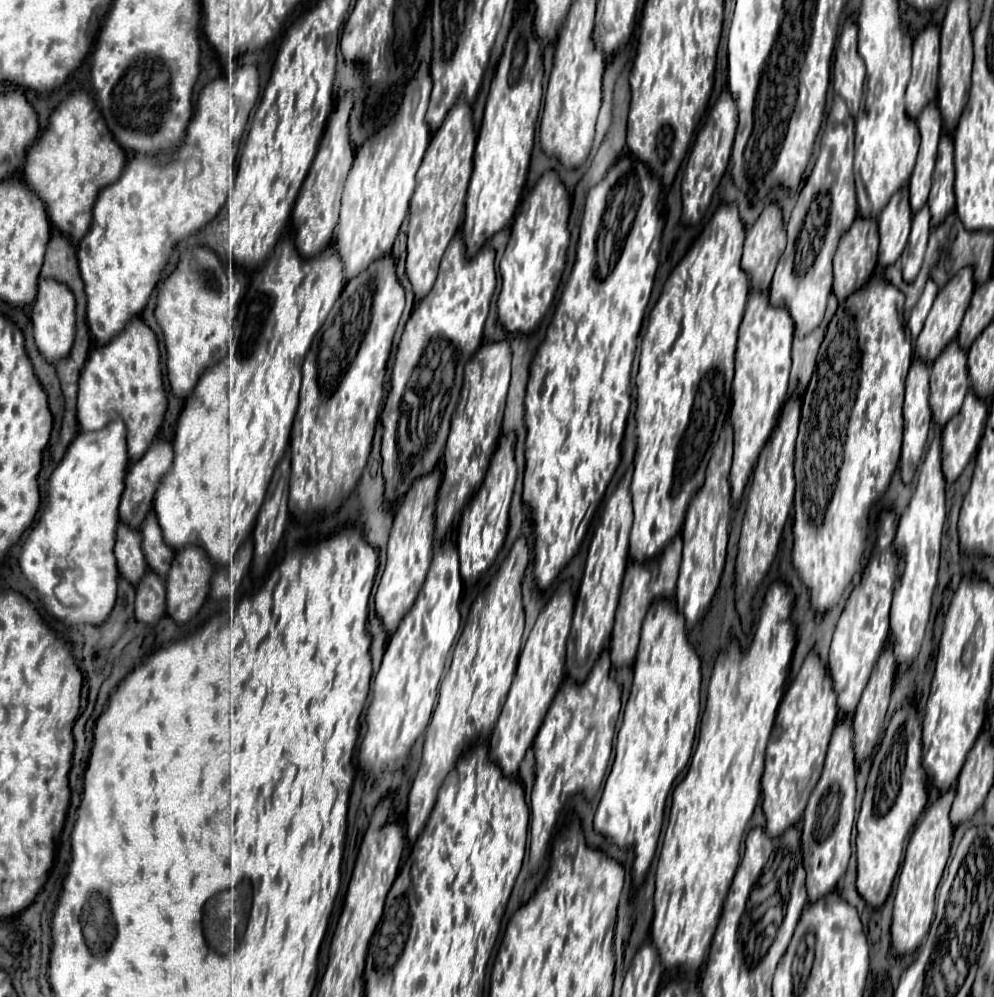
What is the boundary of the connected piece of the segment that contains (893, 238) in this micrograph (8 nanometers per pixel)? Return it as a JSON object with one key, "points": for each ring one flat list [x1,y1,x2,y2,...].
{"points":[[904,185,892,195,892,199,878,215,878,231,880,231,878,265,880,267,892,265,900,257,910,233,910,221,912,221,912,211,908,205,908,187]]}

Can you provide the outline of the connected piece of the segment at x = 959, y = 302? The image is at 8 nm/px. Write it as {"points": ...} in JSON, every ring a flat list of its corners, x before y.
{"points":[[964,267,938,291,934,305,928,313,928,319,924,323,924,329,922,329,922,333,918,335,918,341,916,341,916,355,922,357,926,363,932,363,940,355,940,351,946,347,946,343,950,343,958,335,958,327,962,323,962,317,964,317,964,311,970,303,974,287,976,287,974,285,974,269]]}

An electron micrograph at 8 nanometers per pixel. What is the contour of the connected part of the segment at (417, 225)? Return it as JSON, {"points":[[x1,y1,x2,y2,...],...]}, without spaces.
{"points":[[458,97,456,105,448,111,440,129,432,135,426,155,416,173,416,189,410,201,408,223,408,259,406,275,414,287,416,301,420,301,434,285,440,259,456,233,462,213,466,187,472,173,472,149,476,145,476,129,472,123,472,111,464,97]]}

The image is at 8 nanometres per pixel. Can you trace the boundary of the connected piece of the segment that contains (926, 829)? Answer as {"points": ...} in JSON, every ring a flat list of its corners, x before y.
{"points":[[954,789,944,791,938,797,938,801,934,801,924,811,906,847,906,857,898,877,898,891,894,897,894,911,892,911,892,953,894,955,912,953,926,937,928,927,934,919,934,895,950,855,952,831,954,831,954,825,948,817,952,801,954,801]]}

